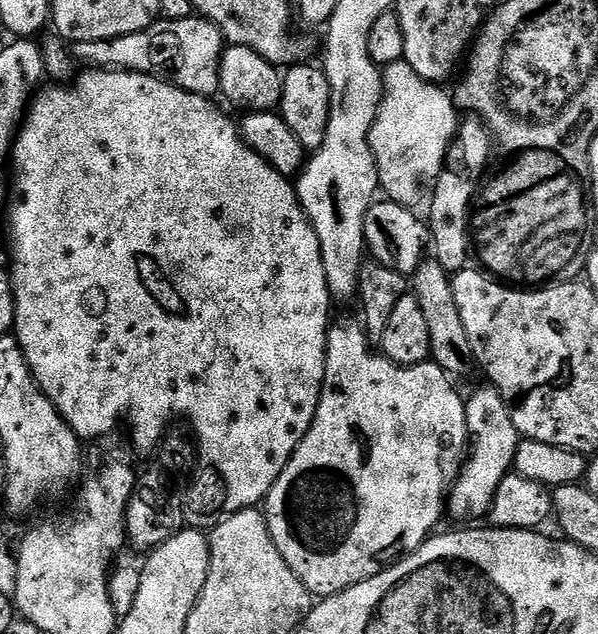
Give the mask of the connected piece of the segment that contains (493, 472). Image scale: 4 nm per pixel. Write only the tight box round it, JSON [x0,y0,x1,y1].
[445,384,521,524]

